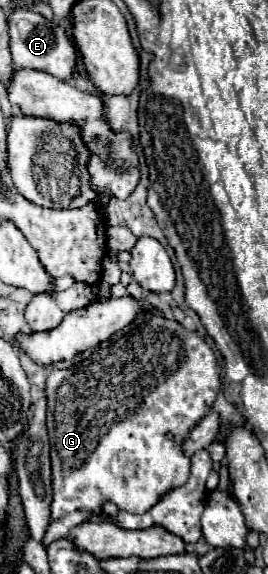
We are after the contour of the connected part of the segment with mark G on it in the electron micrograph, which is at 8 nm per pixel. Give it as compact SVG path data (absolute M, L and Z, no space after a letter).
M150 317L146 323L136 325L128 333L124 333L118 341L100 347L88 359L68 367L68 369L52 369L46 381L46 399L48 399L48 435L50 435L50 457L52 457L52 503L50 503L50 517L62 519L72 511L84 511L102 519L102 505L112 501L120 511L128 513L146 513L152 509L168 491L182 487L190 475L190 457L184 455L182 443L188 439L190 431L198 425L198 421L212 409L214 399L220 389L220 365L216 361L214 351L210 345L196 333L184 331L184 327L174 319L164 317Z

